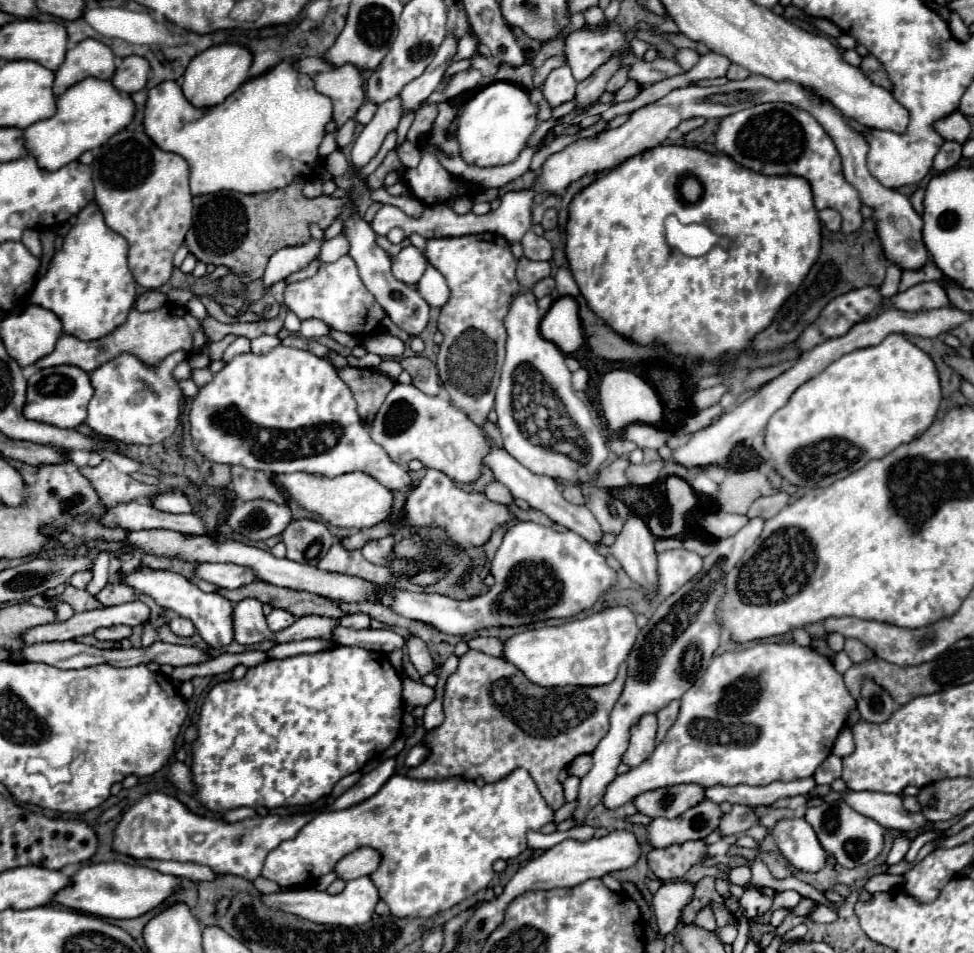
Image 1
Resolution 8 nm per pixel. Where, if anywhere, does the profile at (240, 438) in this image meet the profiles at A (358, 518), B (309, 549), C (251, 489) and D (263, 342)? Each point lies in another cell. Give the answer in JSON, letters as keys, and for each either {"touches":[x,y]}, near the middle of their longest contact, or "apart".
{"A":{"touches":[334,477]},"B":"apart","C":{"touches":[250,468]},"D":{"touches":[264,353]}}

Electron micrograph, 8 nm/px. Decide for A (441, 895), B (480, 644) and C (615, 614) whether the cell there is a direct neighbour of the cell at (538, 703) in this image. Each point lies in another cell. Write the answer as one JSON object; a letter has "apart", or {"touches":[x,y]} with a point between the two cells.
{"A":{"touches":[530,777]},"B":{"touches":[485,653]},"C":{"touches":[559,686]}}

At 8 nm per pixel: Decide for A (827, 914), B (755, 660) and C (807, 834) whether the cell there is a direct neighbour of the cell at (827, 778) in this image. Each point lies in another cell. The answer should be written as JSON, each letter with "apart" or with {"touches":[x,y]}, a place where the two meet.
{"A":"apart","B":{"touches":[821,763]},"C":"apart"}

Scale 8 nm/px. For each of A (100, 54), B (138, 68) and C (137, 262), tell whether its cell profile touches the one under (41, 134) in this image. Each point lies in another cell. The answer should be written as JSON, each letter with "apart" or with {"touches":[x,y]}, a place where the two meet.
{"A":{"touches":[80,81]},"B":{"touches":[118,89]},"C":{"touches":[108,138]}}

